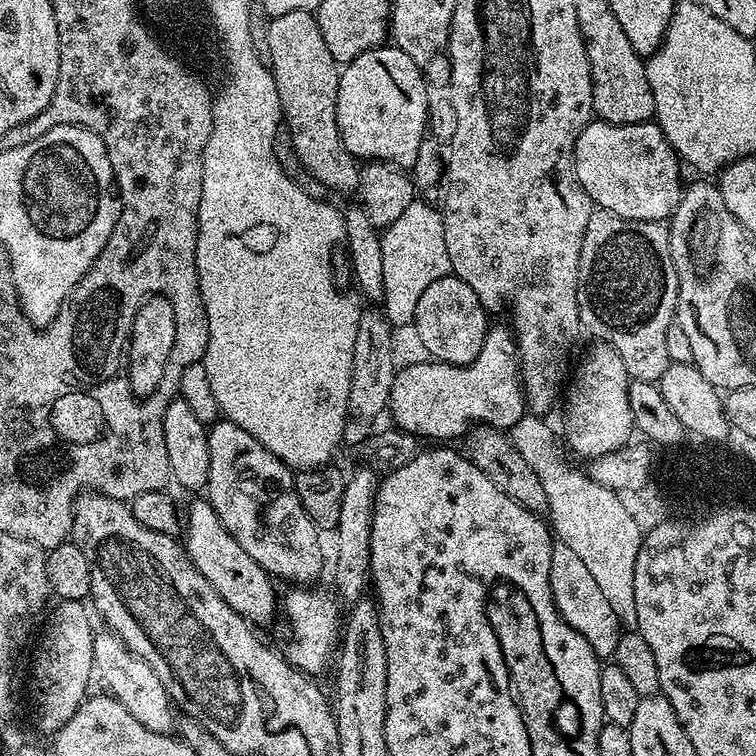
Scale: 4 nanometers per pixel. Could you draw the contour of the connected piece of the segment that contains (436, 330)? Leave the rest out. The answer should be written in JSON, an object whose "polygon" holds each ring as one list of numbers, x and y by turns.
{"polygon":[[447,275,430,282,422,298,418,298,418,310,414,321,416,336,427,355,441,364,472,364,486,342,490,327,490,313,482,306,478,294,466,286,457,276]]}

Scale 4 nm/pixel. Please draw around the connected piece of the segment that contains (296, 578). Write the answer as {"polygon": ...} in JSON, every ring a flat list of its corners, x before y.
{"polygon":[[220,418,208,428,208,445,210,446,210,474,206,499,216,512,216,517,230,530,230,534,262,566,268,575,280,580,292,580,293,585,308,586,320,576,324,568,324,548,320,545,322,532,307,516,293,484,294,472,282,463,258,438,246,434,242,426]]}

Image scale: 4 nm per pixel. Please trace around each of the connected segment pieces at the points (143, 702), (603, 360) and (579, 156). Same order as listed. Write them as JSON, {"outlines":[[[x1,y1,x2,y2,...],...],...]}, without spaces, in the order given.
{"outlines":[[[107,630,97,631,94,635,94,672,99,679,100,676,104,679,107,695,122,702,122,706,126,706,126,710,130,710,130,714,134,714,134,718,138,718,148,730,171,733,177,727,177,717,172,717,174,705,166,686,162,686,162,678,158,678,142,658,134,655,122,638]],[[603,342,593,343,593,348,584,356,580,369,571,377,566,388,568,405,564,408,564,436,567,447,580,456,595,458,618,451,634,436,634,425,628,401,630,377,618,350]],[[599,118,593,119,591,124,584,127,582,134,578,134,572,166,576,169,577,182,584,187,596,208,604,208,627,220,667,221,680,201,682,161,662,134,659,124,655,122,605,124]]]}

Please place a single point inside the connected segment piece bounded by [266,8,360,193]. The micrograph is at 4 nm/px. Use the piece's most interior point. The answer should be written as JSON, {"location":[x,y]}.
{"location":[307,75]}

